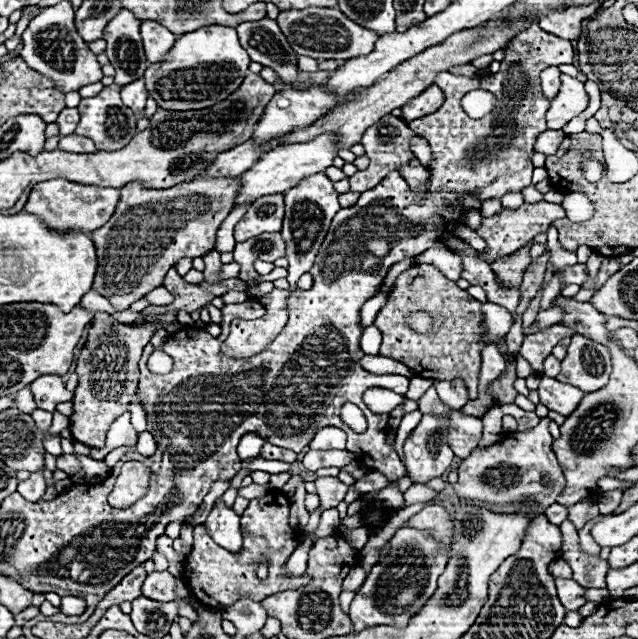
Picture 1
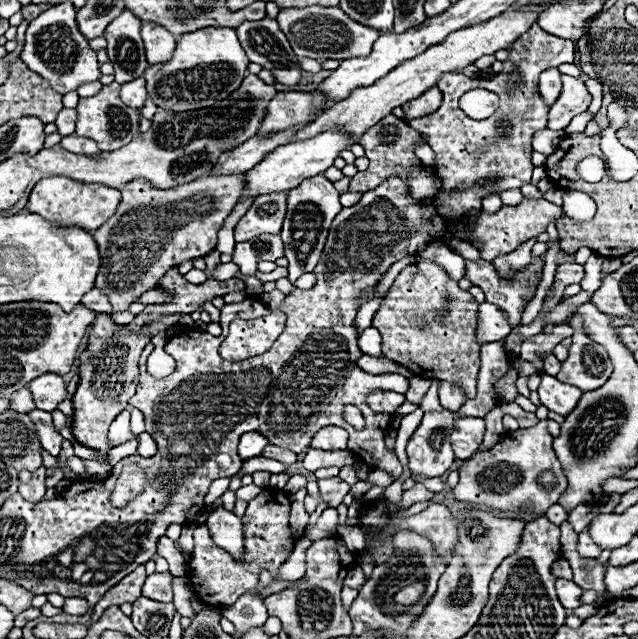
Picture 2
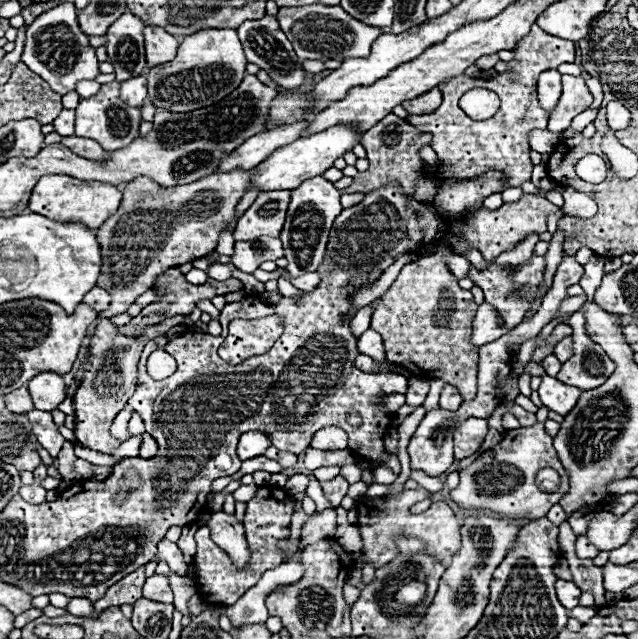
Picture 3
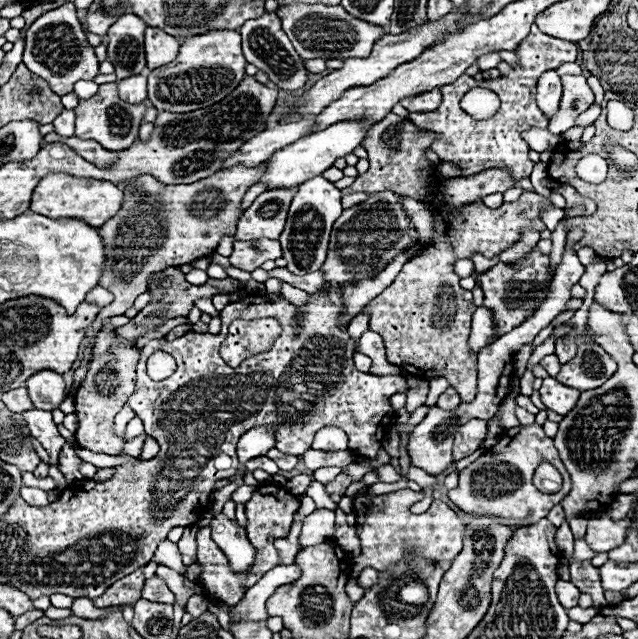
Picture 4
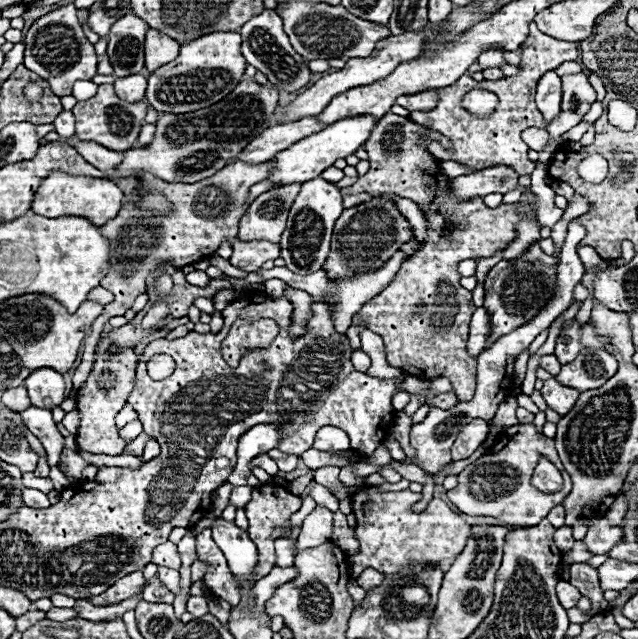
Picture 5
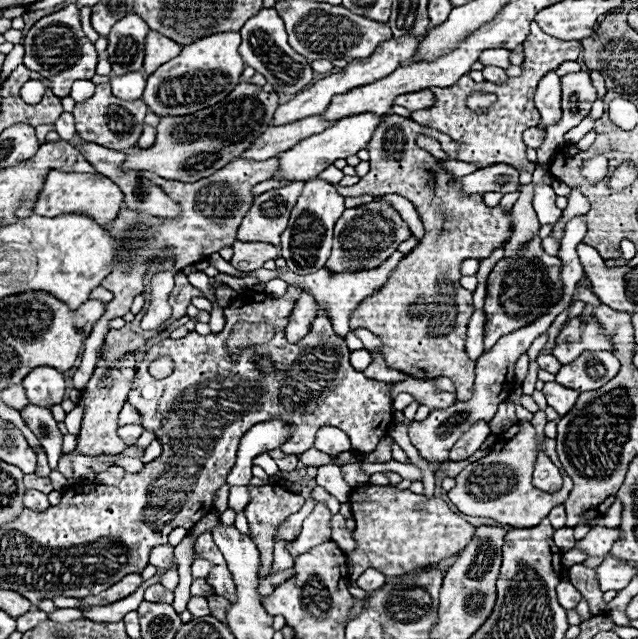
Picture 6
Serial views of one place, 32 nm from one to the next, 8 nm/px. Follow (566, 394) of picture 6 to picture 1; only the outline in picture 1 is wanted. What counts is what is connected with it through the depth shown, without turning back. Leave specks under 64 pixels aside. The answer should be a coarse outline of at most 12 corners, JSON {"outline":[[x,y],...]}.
{"outline":[[542,376],[540,402],[570,416],[586,396],[570,384]]}

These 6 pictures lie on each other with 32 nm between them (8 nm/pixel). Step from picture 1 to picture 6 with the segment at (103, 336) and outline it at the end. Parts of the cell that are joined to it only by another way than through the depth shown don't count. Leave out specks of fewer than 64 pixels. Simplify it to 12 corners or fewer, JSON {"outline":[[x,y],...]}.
{"outline":[[98,356],[80,392],[76,454],[121,453],[117,417],[136,356]]}

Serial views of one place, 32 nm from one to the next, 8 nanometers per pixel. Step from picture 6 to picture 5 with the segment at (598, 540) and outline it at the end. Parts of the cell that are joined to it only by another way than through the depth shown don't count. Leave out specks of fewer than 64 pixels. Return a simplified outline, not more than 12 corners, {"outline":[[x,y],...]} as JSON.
{"outline":[[592,522],[584,544],[592,554],[608,554],[622,542],[622,526]]}

